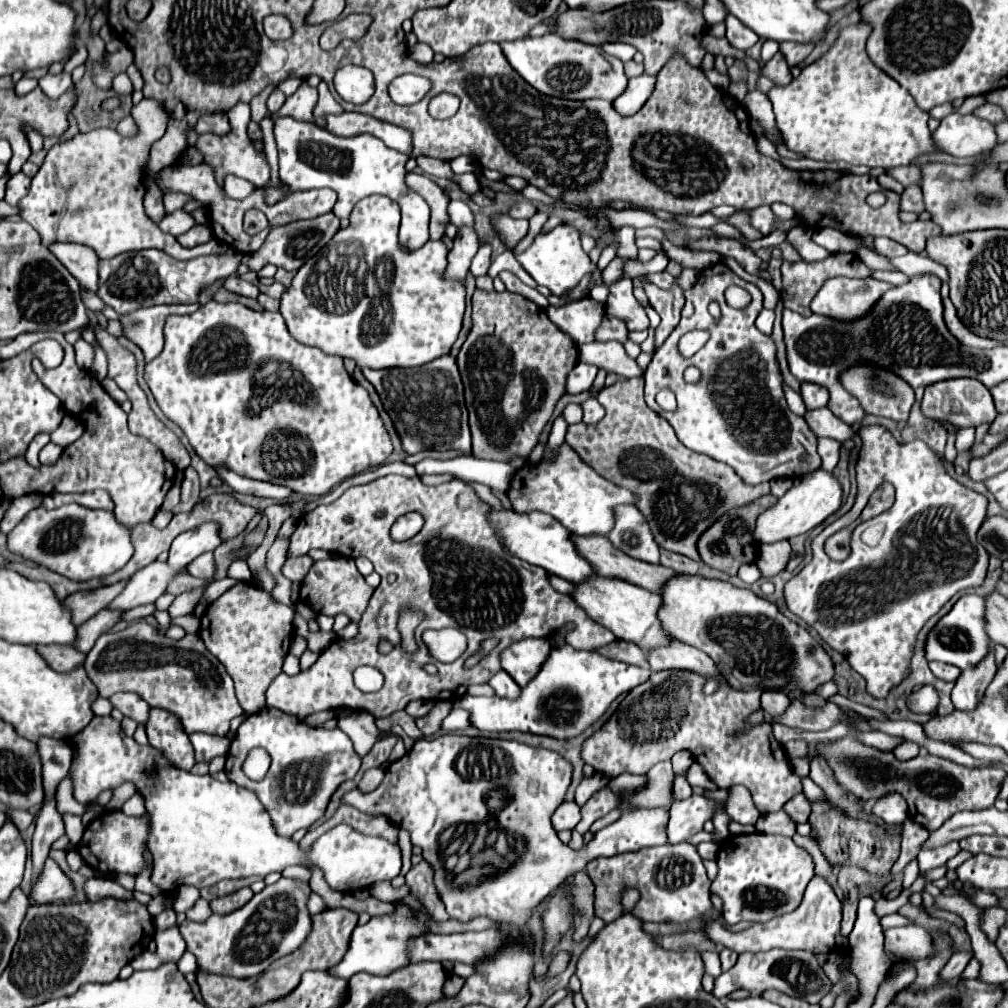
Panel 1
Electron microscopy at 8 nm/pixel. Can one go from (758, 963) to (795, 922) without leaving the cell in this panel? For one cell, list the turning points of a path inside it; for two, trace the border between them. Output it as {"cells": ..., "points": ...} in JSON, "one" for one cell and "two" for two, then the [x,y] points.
{"cells":"two","points":[[740,955],[744,953],[758,954],[759,952],[768,952],[769,950],[774,949],[807,951],[813,953],[814,955]]}

